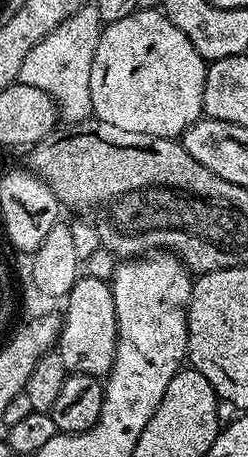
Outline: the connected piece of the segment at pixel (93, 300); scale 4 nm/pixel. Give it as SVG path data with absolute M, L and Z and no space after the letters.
M89 276L79 277L77 284L66 295L64 305L66 315L63 313L60 318L56 353L60 360L64 360L67 371L95 376L109 374L118 343L116 308L109 281Z

